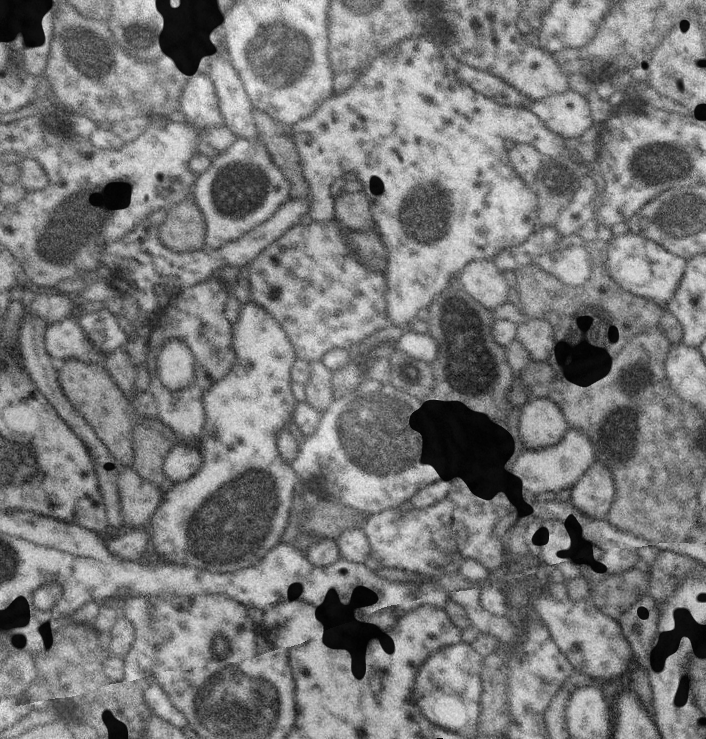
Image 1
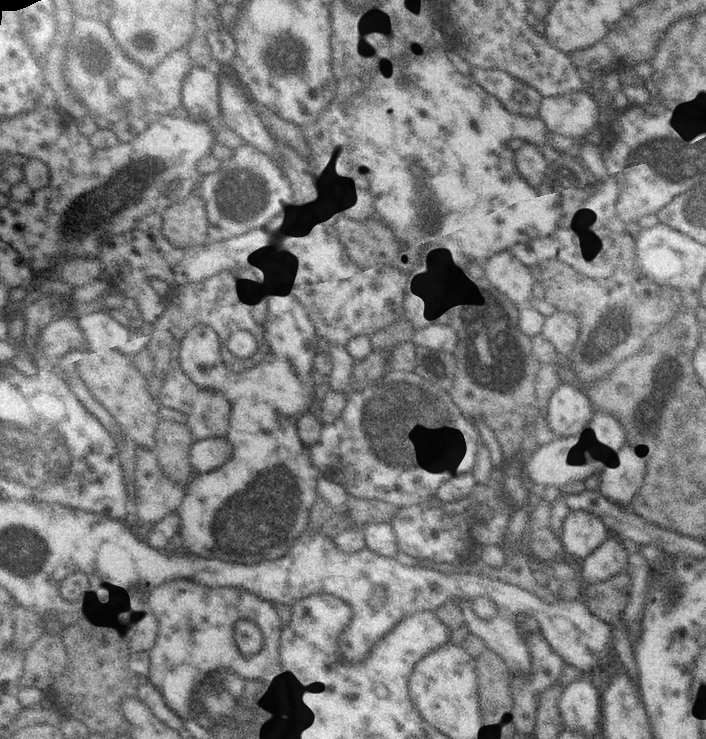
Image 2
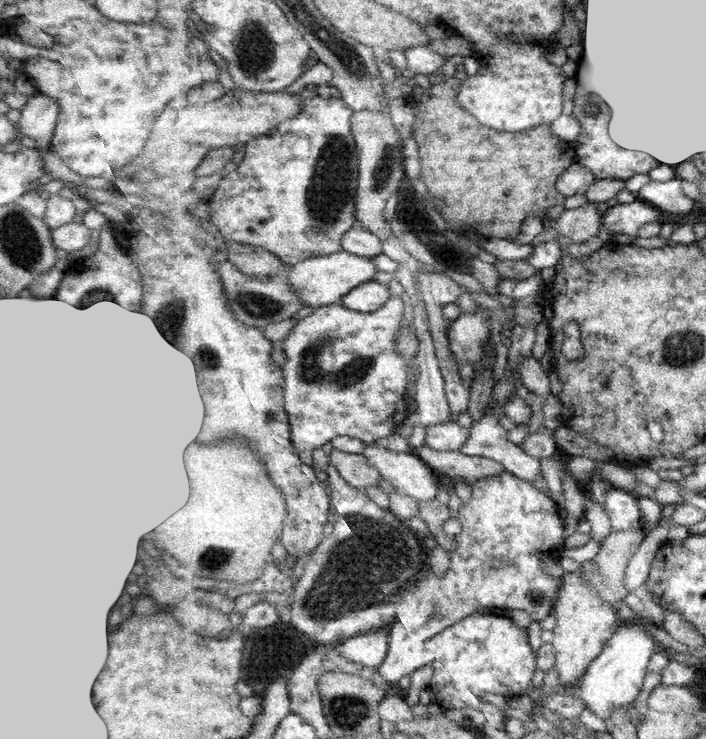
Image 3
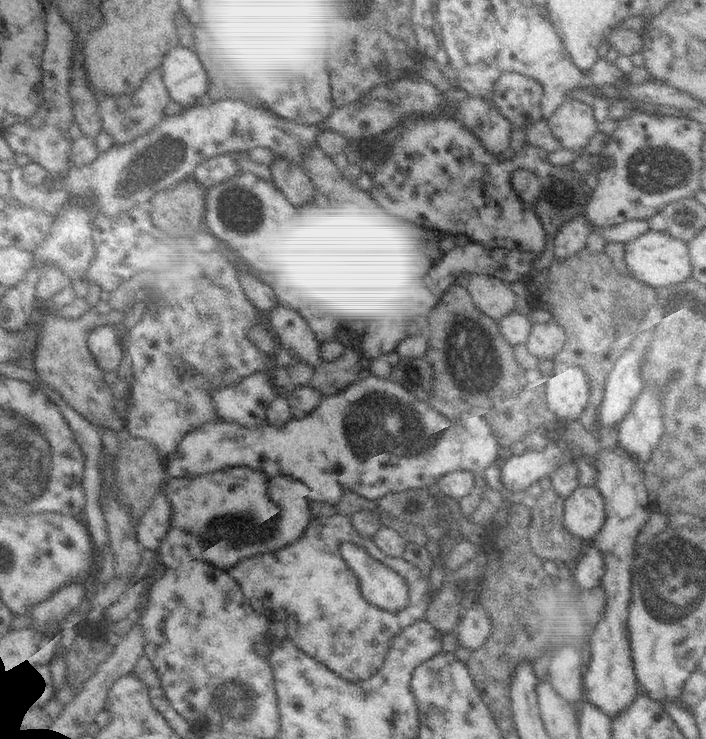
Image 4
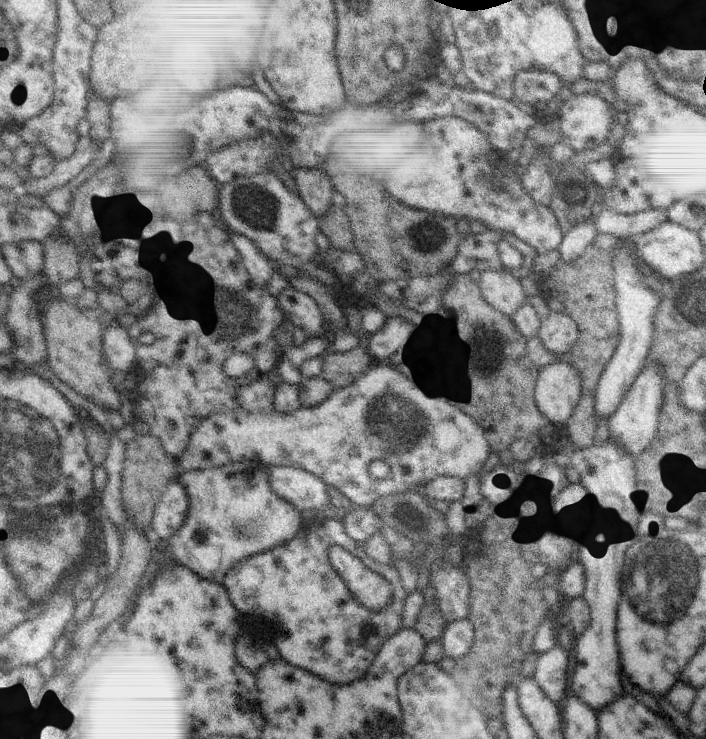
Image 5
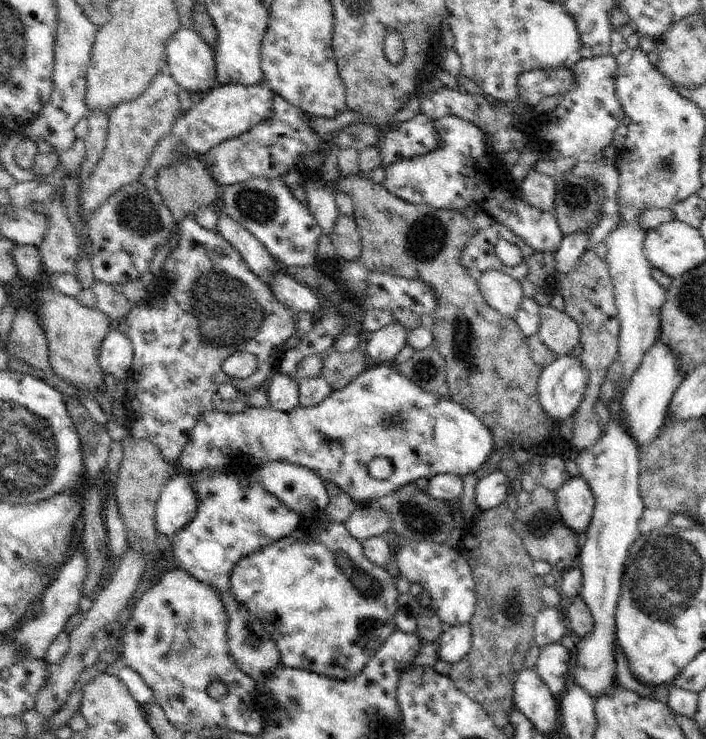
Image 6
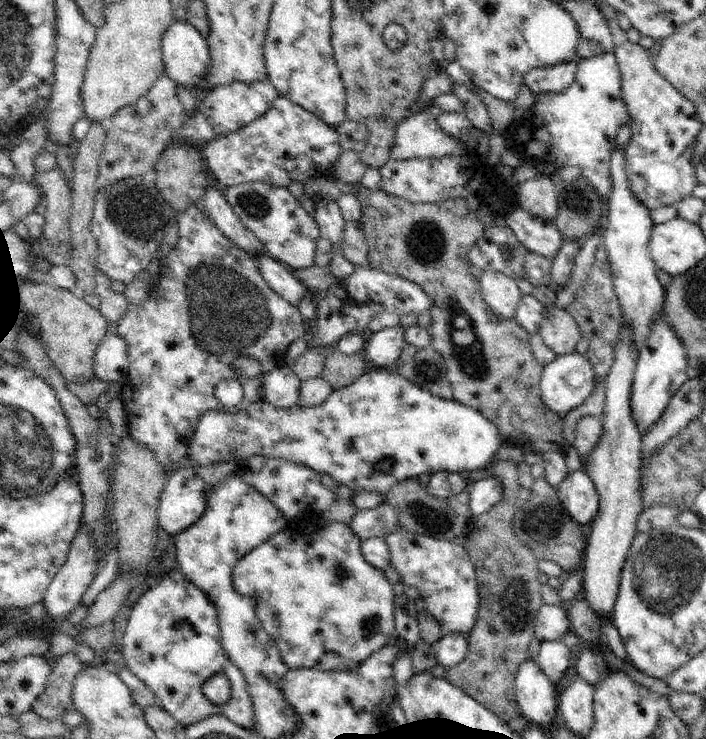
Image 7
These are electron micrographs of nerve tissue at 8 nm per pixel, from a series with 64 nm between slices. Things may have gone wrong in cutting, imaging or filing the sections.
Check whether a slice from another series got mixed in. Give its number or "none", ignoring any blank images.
3

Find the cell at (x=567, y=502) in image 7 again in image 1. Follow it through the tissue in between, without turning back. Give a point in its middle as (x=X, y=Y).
(x=560, y=543)

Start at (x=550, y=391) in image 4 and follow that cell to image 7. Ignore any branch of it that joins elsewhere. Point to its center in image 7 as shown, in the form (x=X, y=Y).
(x=566, y=384)

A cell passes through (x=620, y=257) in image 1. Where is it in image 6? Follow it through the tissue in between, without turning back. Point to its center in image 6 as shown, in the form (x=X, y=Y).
(x=676, y=249)

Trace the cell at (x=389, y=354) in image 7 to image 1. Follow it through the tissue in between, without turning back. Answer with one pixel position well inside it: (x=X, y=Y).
(x=431, y=154)

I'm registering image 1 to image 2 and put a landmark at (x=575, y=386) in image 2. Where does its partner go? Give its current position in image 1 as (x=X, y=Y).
(x=549, y=394)

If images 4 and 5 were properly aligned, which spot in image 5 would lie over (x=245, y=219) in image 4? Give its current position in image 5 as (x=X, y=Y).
(x=257, y=213)

